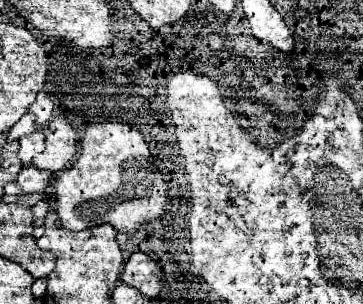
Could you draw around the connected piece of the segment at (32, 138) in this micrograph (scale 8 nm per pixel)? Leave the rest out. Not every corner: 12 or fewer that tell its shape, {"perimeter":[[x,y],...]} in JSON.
{"perimeter":[[36,129],[22,137],[20,161],[30,165],[32,157],[44,151],[44,131]]}

